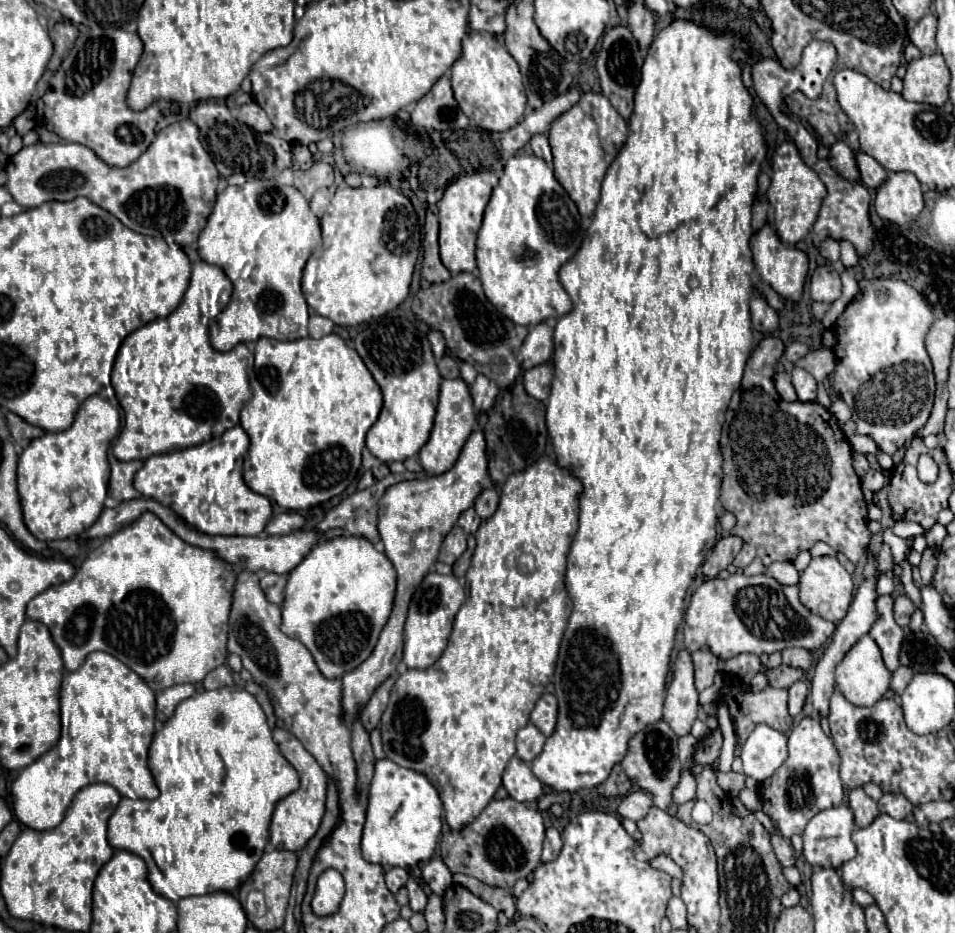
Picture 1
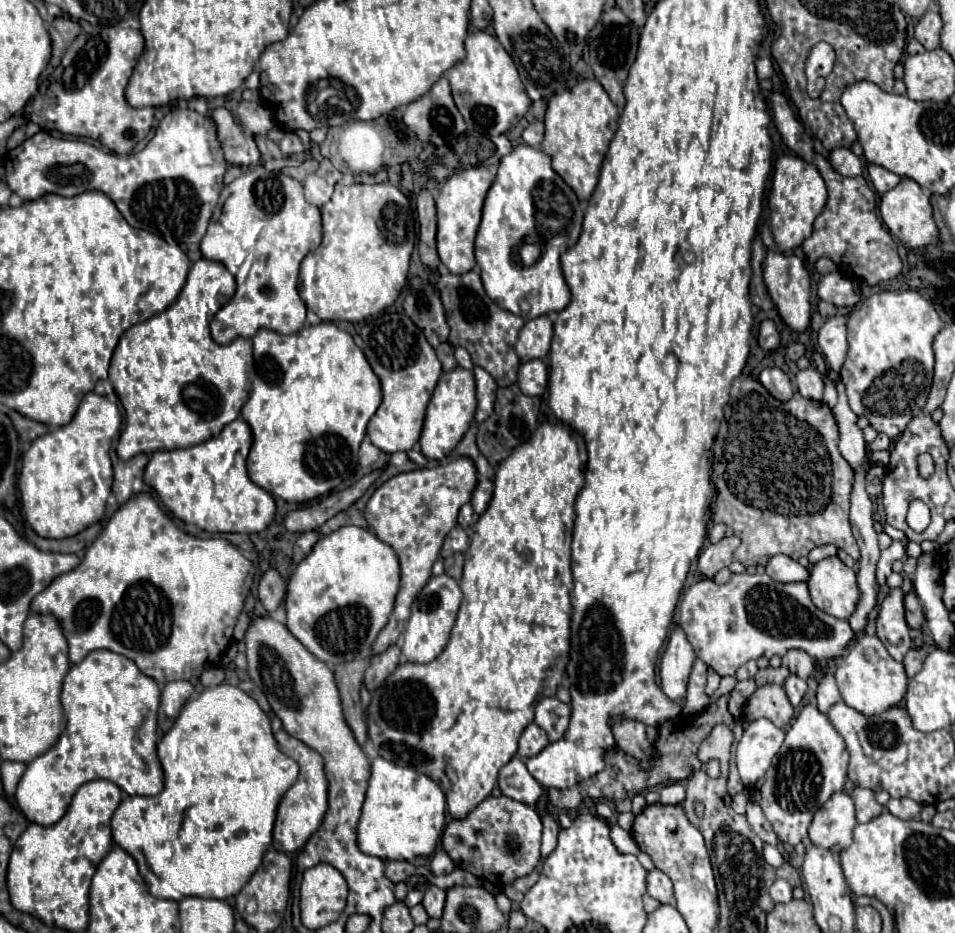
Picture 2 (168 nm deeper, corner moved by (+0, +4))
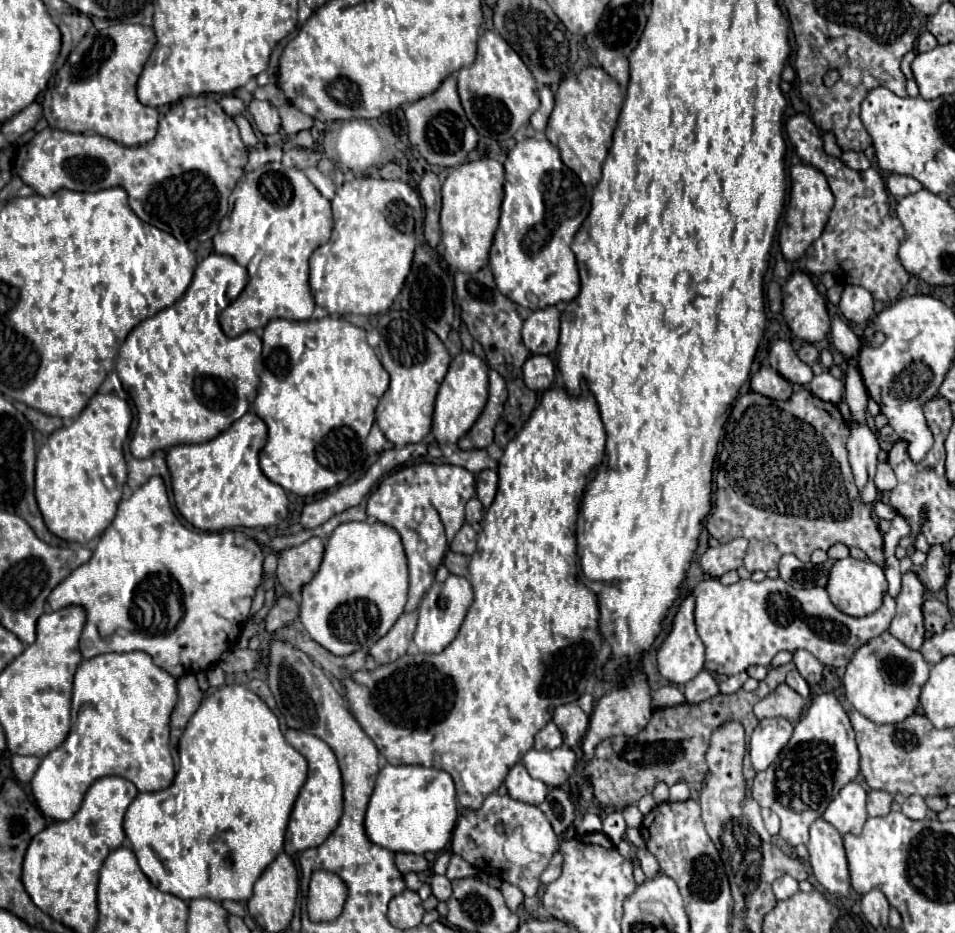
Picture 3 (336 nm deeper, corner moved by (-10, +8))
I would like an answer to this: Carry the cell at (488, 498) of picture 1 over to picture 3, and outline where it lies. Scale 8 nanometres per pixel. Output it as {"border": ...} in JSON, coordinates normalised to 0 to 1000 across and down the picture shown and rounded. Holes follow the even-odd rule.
{"border":[[[515,503],[503,505],[498,509],[498,531],[501,531],[501,535],[505,537],[507,543],[515,541],[515,537],[519,533],[519,526],[521,526],[521,509],[519,509],[519,505],[515,505]]]}

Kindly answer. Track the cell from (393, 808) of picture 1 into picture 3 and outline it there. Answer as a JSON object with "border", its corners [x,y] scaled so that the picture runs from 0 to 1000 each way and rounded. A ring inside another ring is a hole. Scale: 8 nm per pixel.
{"border":[[[404,818],[396,829],[394,844],[385,861],[383,895],[392,906],[413,914],[459,914],[469,908],[477,878],[480,867],[475,837],[467,826],[448,824],[442,820]]]}

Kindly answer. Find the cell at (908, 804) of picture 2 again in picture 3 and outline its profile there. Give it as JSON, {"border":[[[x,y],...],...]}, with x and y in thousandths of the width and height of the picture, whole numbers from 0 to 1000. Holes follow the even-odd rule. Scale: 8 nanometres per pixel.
{"border":[[[953,852],[947,861],[945,861],[945,871],[951,874],[953,878],[968,878],[972,871],[970,859],[963,852]]]}

